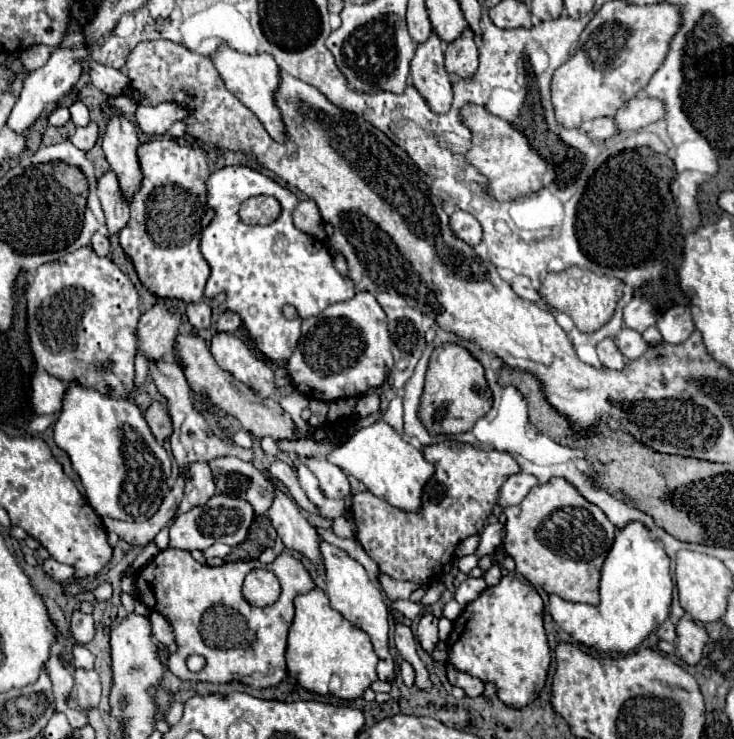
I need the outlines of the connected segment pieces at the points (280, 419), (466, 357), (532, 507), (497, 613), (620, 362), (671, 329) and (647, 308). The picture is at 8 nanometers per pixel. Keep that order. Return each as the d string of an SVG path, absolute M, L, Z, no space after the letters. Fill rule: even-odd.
M179 334L175 338L173 358L181 366L185 378L189 382L189 388L193 392L203 394L215 408L235 416L243 424L243 428L249 430L253 436L257 436L257 438L269 436L273 440L285 440L285 438L291 440L293 438L295 426L293 426L291 418L283 412L283 408L273 398L261 398L249 386L235 380L227 370L219 368L207 348L207 342L199 334Z
M441 344L433 350L421 396L421 420L431 434L463 434L493 406L483 364L459 344Z
M553 478L547 484L535 486L521 504L507 506L505 516L503 548L515 560L515 570L521 576L547 594L553 592L569 602L597 606L601 566L615 538L615 526L603 510L587 502L565 478ZM565 554L589 554L589 560L575 560Z
M509 574L501 578L501 582L493 588L487 588L477 600L469 602L463 614L455 620L459 624L461 636L459 640L449 644L449 656L455 668L465 670L483 682L495 682L497 684L497 696L503 704L513 706L513 708L523 708L527 706L535 694L545 686L547 680L547 670L551 664L549 656L549 646L547 646L547 636L543 628L543 600L537 594L537 590L531 584L521 582L517 576Z
M605 338L599 346L597 346L597 354L599 354L599 360L605 368L611 368L611 370L623 370L625 368L625 358L621 356L621 352L617 350L613 338Z
M673 306L657 318L657 328L665 342L681 344L691 336L695 324L691 320L691 312L687 306Z
M633 298L623 308L623 320L625 320L627 328L633 328L637 332L645 332L649 326L655 324L653 306L645 298Z

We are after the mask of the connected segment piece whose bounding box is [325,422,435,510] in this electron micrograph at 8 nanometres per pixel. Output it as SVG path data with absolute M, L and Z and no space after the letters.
M375 422L367 428L359 428L347 442L337 446L337 450L329 452L325 458L329 462L337 464L343 472L353 474L377 498L381 498L401 510L419 508L423 486L435 472L433 466L423 458L421 450L417 450L409 442L405 442L397 434L397 430L393 430L393 426L389 426L385 422Z

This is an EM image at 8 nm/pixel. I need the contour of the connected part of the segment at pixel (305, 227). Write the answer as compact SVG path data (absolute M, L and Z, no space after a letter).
M303 200L303 202L299 202L295 206L293 222L295 222L295 226L301 232L305 232L305 234L309 234L309 236L313 236L317 240L325 240L327 238L325 228L323 228L321 212L317 210L317 204L313 200Z

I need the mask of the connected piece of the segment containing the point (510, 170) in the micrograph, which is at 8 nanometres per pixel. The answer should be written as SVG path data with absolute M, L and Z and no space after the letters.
M465 106L461 110L461 116L473 132L473 146L467 152L467 162L487 176L489 192L493 198L513 200L519 196L529 196L543 188L547 162L535 152L523 132L519 132L511 122L491 114L485 106Z

